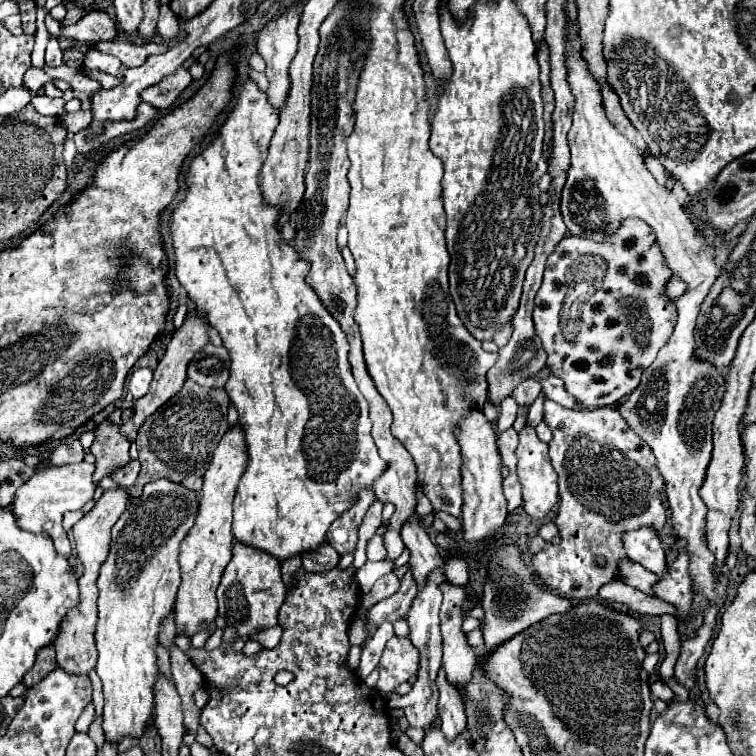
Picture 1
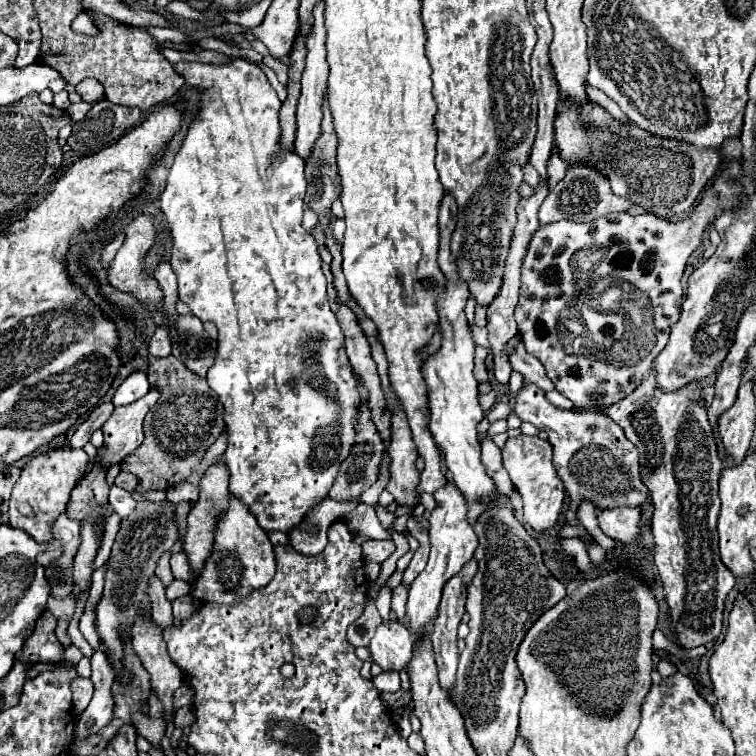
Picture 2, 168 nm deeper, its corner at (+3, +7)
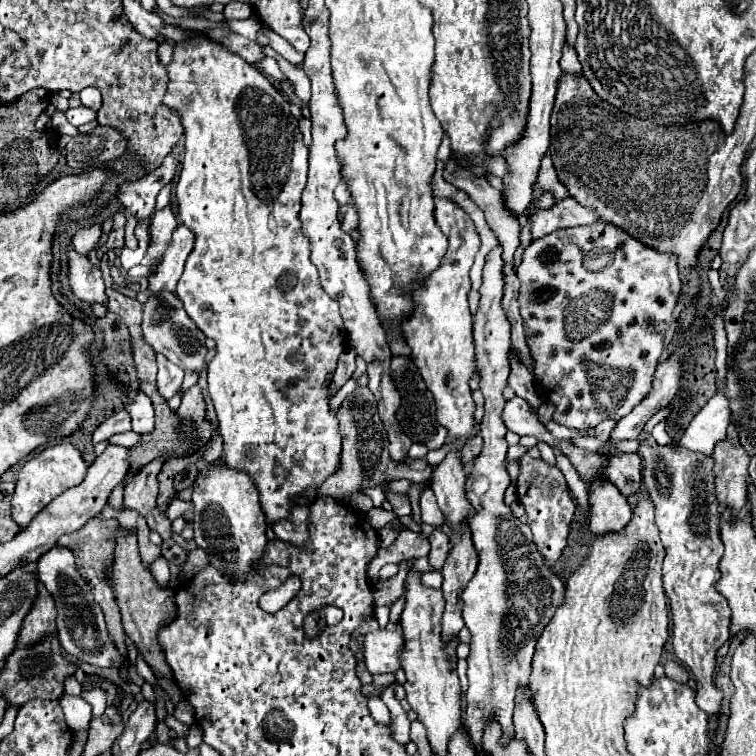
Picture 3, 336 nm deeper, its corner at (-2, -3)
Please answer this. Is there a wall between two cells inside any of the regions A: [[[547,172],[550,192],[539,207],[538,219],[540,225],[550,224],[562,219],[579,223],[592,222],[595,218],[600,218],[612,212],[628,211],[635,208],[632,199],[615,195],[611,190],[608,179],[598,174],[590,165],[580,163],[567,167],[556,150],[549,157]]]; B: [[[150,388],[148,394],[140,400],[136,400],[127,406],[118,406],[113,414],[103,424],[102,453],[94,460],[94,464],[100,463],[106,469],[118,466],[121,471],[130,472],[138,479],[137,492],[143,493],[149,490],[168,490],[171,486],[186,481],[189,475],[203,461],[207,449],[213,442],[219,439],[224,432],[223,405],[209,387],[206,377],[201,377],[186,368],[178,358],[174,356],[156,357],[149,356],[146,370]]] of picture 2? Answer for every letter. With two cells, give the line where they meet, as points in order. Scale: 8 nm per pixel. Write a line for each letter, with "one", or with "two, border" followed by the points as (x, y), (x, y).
A: two, border (567, 167), (564, 176), (550, 189)
B: two, border (152, 387), (159, 395), (144, 415), (142, 441), (120, 463)

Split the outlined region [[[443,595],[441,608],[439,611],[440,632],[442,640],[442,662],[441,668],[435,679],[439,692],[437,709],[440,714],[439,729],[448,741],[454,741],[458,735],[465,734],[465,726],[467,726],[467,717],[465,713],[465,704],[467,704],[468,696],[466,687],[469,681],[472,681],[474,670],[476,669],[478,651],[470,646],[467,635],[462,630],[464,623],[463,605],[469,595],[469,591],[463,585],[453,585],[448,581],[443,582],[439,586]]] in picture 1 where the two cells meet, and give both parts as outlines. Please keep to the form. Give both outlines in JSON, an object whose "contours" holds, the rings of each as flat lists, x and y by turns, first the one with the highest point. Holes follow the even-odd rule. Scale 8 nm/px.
{"contours":[[[448,581,443,582,439,586,439,589,443,595,443,600,441,603,441,608,439,611,440,632,442,640,442,662,441,669,445,671,445,676,447,677,448,683,455,685,456,689,459,689,462,704,467,704,468,696,466,687,469,681,472,681,474,670,476,669,477,654,478,651,474,647,470,646,467,635,462,630,462,624,464,623,464,617,466,612,464,612,463,605,469,595,469,591,464,588,463,585,453,585]],[[440,668,435,679,439,692,437,709,440,714,439,729,448,741,454,741,458,735,465,734,467,717,465,704,462,704,459,689,447,681,445,671]]]}

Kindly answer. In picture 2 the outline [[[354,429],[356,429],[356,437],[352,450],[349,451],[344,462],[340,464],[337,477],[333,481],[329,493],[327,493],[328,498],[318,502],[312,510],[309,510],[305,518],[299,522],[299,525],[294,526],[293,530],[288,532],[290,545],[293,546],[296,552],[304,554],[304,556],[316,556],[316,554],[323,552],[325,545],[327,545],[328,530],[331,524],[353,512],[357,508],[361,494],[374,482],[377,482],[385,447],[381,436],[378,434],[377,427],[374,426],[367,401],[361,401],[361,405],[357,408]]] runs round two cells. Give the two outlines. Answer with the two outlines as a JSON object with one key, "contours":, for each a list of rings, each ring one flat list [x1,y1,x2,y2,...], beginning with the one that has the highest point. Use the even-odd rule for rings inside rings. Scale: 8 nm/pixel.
{"contours":[[[361,401,361,405,357,408,354,429,356,429,356,437,352,450,349,451,348,457,345,458,344,462,340,464,337,477,333,481,329,493,327,493,328,498,332,498,338,502,359,501,361,494,374,484,374,482,377,482,385,453,384,443,378,434,377,427,374,426,372,413,370,413,370,406,368,406,367,401]],[[324,498,288,532,289,543,296,552,304,556,321,554,328,541,328,530,334,521,345,518,357,508,358,501,338,502]]]}

